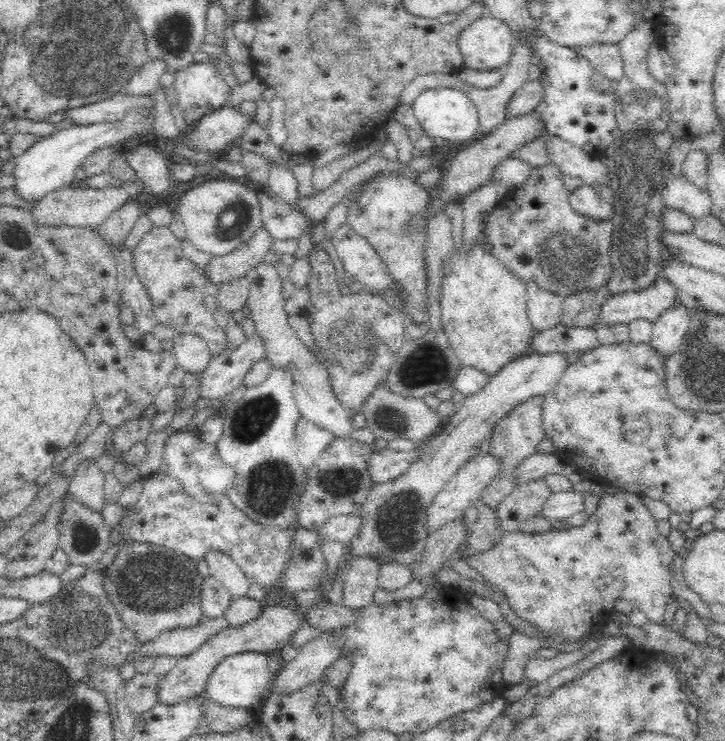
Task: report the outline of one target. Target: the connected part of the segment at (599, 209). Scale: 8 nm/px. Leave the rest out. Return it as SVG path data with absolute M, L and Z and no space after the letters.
M580 184L568 194L570 206L581 215L594 220L608 220L613 217L613 207L604 201L594 187Z

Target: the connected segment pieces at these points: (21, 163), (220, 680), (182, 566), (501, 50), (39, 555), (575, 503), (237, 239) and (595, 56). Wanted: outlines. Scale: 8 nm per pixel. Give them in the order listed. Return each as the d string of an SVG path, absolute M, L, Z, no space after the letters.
M132 108L128 116L117 124L111 122L99 122L99 124L89 126L73 125L66 130L58 130L49 138L40 138L33 146L28 147L19 157L16 157L13 171L13 192L18 198L31 202L42 198L44 194L51 190L73 185L76 181L74 170L81 166L84 159L92 154L97 148L104 146L126 145L132 137L145 136L153 133L152 122L154 118L145 116L141 108Z
M247 652L223 658L213 668L206 684L202 695L212 699L216 704L247 710L256 708L260 701L267 696L272 684L272 674L266 663L266 653Z
M123 540L118 546L114 561L102 570L106 579L103 581L103 589L111 604L116 607L116 613L120 615L122 624L137 641L140 644L148 644L164 631L196 626L204 616L200 608L203 576L198 573L196 563L174 550L148 542Z
M487 13L472 22L459 37L465 67L478 71L504 69L512 57L514 44L512 28Z
M60 498L46 517L4 554L7 565L1 575L3 578L22 580L45 570L46 561L59 550L60 533L57 528L62 510L64 510L64 498Z
M570 489L569 492L552 493L546 500L540 514L550 521L566 521L583 512L585 510L584 504L585 496L574 489Z
M223 176L186 190L180 197L176 214L186 227L186 239L202 252L224 256L240 248L261 225L258 194L246 188L242 180Z
M598 44L584 48L574 48L577 54L584 56L597 72L615 81L625 76L625 62L619 50L619 44Z

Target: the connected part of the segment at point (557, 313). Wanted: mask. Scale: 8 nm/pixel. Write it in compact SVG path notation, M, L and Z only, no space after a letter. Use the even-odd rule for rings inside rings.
M525 282L525 295L528 318L534 330L544 330L561 322L562 296L541 288L536 282Z

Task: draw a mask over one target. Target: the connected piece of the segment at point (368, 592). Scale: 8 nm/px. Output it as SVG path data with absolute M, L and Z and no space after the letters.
M368 557L349 560L342 576L341 605L362 610L373 602L374 591L379 587L379 566L380 564Z

